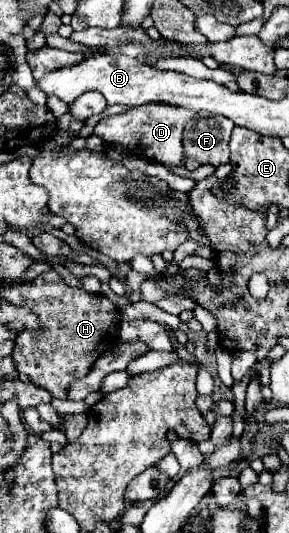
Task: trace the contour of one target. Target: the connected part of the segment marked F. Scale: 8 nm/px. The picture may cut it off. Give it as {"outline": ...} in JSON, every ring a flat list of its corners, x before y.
{"outline":[[195,114,189,120,189,126,185,126,185,154,189,154,189,162,185,162,185,166,189,170,195,170,201,164,221,166,229,162,229,138,233,126,235,126,233,122,217,114]]}

